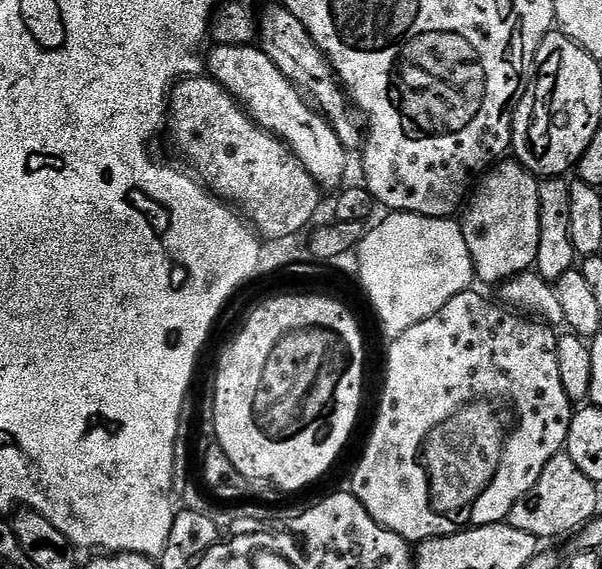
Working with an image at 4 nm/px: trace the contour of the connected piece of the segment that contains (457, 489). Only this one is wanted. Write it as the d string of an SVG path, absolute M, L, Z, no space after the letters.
M476 289L464 291L455 297L446 299L443 309L439 309L439 313L427 317L427 321L419 321L419 325L411 325L411 329L407 329L407 333L396 336L390 342L393 344L389 347L389 360L385 363L385 392L381 395L381 408L377 411L377 424L374 425L373 432L369 435L369 444L366 445L365 452L362 453L361 460L358 461L357 468L353 471L351 490L353 496L363 505L363 509L367 509L367 513L371 513L371 517L375 517L375 521L379 525L391 529L399 537L403 537L406 543L410 545L422 543L425 539L442 539L444 535L454 535L471 527L486 527L492 523L506 522L511 513L511 509L515 505L515 501L523 498L537 484L539 477L543 473L543 469L547 465L547 461L551 461L551 457L562 454L565 442L569 436L569 426L575 414L575 407L574 404L570 403L567 393L563 389L563 380L559 377L559 357L557 356L558 332L553 332L556 330L552 326L540 321L534 321L528 317L522 317L520 314L514 313L512 310L506 309L496 302L494 303L489 299L484 299Z

